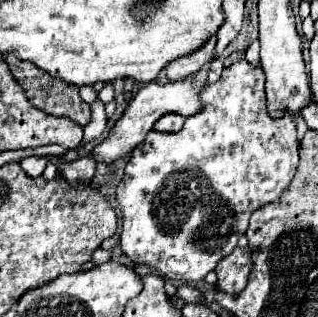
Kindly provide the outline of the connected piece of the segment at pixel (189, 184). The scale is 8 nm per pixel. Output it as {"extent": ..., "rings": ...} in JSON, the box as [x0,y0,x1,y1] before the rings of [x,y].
{"extent":[116,59,298,283],"rings":[[[246,59],[234,61],[230,67],[226,67],[222,71],[222,77],[216,83],[206,85],[200,95],[202,95],[200,97],[202,109],[198,113],[194,113],[192,117],[186,117],[184,127],[178,133],[150,131],[146,135],[146,139],[140,145],[134,147],[134,151],[130,153],[130,159],[126,163],[124,177],[118,183],[118,189],[116,189],[116,203],[118,203],[120,211],[122,211],[122,235],[120,235],[122,251],[134,263],[150,265],[154,271],[160,273],[160,277],[176,279],[176,281],[184,281],[184,283],[196,283],[196,281],[204,279],[218,265],[220,259],[224,259],[226,255],[230,255],[236,249],[238,239],[246,233],[246,227],[248,227],[252,211],[260,209],[262,205],[278,201],[282,197],[282,193],[286,191],[286,187],[290,185],[290,181],[292,181],[292,177],[294,177],[298,166],[298,139],[294,117],[290,113],[284,113],[280,117],[272,117],[270,115],[266,93],[264,93],[264,73],[262,73],[260,67],[250,65]]]}

